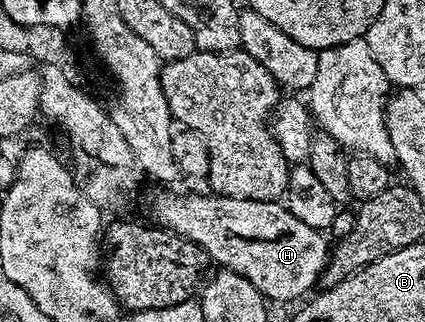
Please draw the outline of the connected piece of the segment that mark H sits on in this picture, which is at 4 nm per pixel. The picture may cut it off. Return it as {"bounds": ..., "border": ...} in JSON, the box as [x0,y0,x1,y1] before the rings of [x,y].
{"bounds":[149,193,331,302],"border":[[[161,193],[149,201],[152,220],[160,228],[191,239],[191,243],[208,255],[210,262],[217,264],[218,261],[221,269],[243,275],[270,302],[304,298],[310,292],[308,289],[320,282],[331,252],[330,246],[325,246],[321,238],[324,236],[318,230],[307,227],[307,223],[299,223],[299,219],[295,219],[280,200],[208,196],[201,193]]]}

